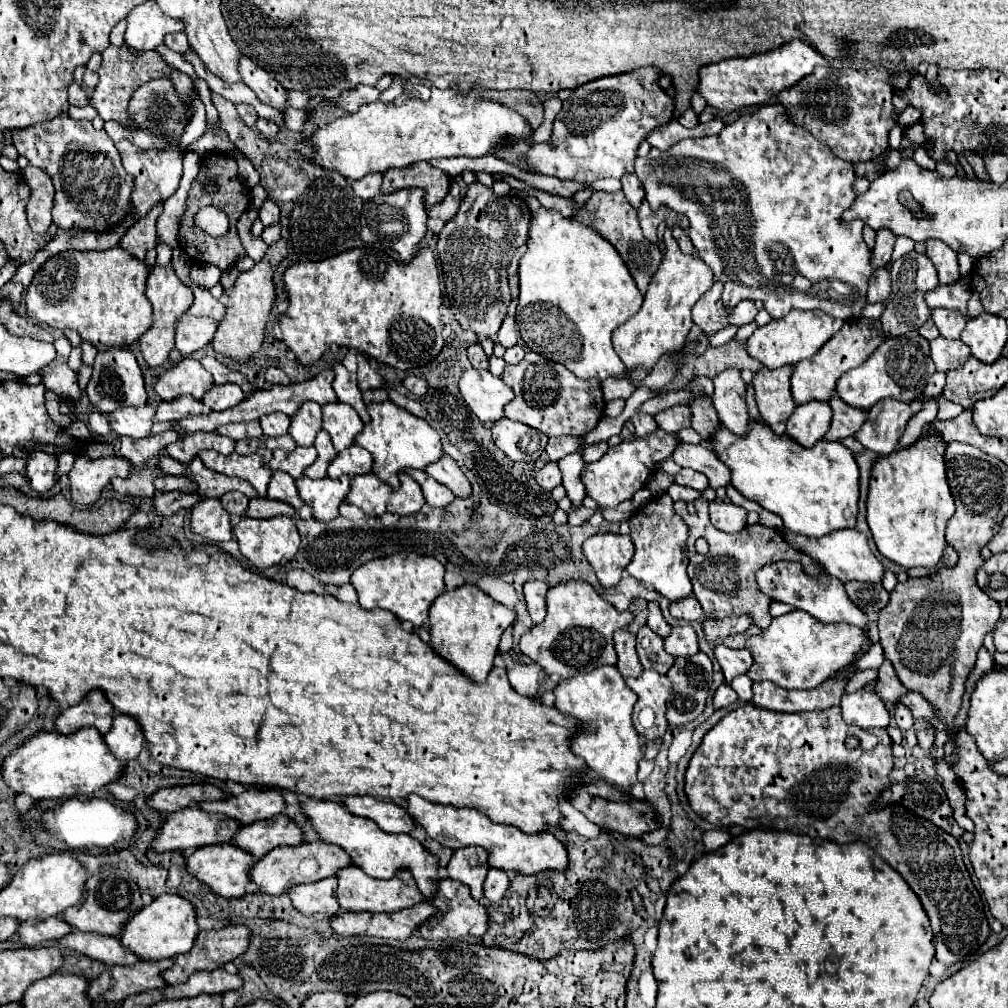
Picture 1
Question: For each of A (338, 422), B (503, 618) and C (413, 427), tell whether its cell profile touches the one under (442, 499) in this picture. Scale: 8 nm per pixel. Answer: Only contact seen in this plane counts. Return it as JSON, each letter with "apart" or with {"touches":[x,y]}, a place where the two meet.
{"A":"apart","B":"apart","C":{"touches":[415,468]}}

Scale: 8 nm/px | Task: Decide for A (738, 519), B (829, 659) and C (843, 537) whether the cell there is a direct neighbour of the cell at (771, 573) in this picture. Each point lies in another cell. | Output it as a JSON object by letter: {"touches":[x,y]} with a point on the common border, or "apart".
{"A":"apart","B":{"touches":[832,623]},"C":{"touches":[835,577]}}

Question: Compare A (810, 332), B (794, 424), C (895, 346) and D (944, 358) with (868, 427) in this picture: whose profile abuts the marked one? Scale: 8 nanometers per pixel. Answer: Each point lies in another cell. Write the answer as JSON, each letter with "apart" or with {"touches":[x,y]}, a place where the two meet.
{"A":"apart","B":"apart","C":{"touches":[893,399]},"D":"apart"}

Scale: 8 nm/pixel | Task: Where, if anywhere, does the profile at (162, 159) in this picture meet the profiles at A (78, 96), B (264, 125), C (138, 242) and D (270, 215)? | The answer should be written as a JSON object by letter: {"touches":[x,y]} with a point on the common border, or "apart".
{"A":"apart","B":"apart","C":{"touches":[148,211]},"D":"apart"}

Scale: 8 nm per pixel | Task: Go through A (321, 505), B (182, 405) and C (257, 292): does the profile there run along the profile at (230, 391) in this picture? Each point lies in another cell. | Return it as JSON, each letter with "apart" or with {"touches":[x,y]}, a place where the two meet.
{"A":"apart","B":{"touches":[205,405]},"C":"apart"}

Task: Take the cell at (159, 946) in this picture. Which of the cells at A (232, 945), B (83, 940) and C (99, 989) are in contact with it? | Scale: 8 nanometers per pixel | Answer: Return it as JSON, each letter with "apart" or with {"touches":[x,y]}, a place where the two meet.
{"A":{"touches":[191,947]},"B":{"touches":[129,949]},"C":{"touches":[156,959]}}

